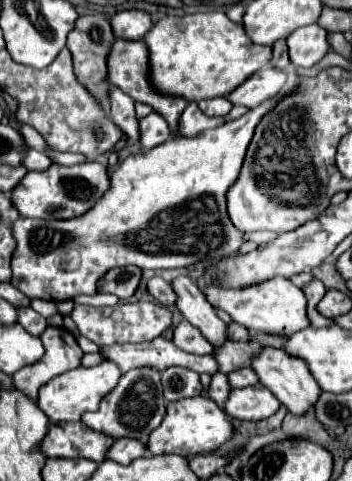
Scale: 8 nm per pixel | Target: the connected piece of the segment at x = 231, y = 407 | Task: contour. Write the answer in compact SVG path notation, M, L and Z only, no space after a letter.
M262 384L232 390L224 404L226 416L236 420L262 420L272 416L278 408L280 408L278 398Z

